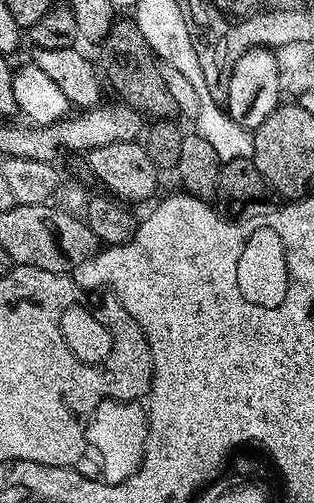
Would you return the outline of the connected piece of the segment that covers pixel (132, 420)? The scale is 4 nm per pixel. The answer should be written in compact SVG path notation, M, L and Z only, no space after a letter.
M107 398L98 405L86 425L87 444L96 451L100 459L100 477L109 485L122 483L136 473L142 465L146 449L147 410L139 402L116 401Z

